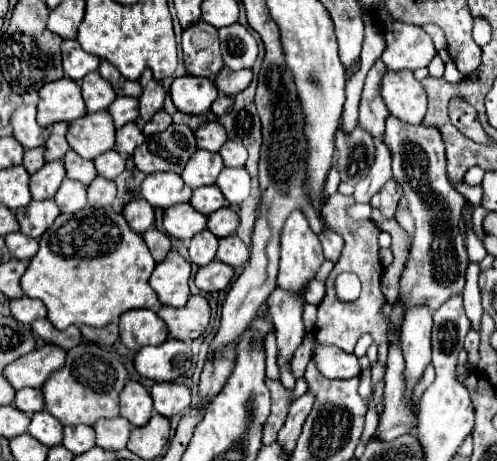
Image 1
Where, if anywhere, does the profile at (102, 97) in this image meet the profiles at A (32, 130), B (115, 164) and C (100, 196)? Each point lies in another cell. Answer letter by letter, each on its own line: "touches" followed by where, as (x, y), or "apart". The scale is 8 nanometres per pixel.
A: apart
B: apart
C: apart

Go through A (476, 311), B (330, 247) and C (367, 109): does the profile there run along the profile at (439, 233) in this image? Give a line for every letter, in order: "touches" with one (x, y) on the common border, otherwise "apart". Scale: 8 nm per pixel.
A: touches (465, 279)
B: apart
C: touches (385, 124)

